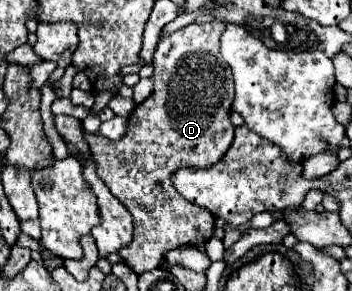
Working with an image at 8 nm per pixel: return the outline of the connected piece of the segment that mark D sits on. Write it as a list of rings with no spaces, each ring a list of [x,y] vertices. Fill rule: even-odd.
[[[207,21],[207,23],[191,23],[191,25],[187,25],[187,27],[183,27],[183,29],[175,31],[175,33],[161,35],[159,45],[157,45],[157,49],[155,49],[155,59],[153,59],[153,67],[155,67],[155,75],[153,75],[155,89],[153,89],[153,93],[149,95],[149,99],[145,99],[141,105],[137,105],[137,107],[133,109],[133,113],[129,115],[127,133],[125,133],[121,139],[111,141],[111,139],[105,139],[101,133],[95,135],[95,133],[87,133],[87,131],[83,129],[83,133],[85,133],[85,141],[87,141],[87,145],[89,145],[89,155],[91,155],[93,163],[95,163],[95,167],[97,167],[97,175],[99,175],[101,181],[107,185],[107,189],[111,191],[111,195],[117,197],[117,199],[119,199],[119,201],[129,209],[129,213],[133,215],[133,227],[135,227],[135,229],[133,229],[133,241],[131,241],[129,247],[121,249],[119,255],[123,257],[123,261],[125,261],[125,263],[127,263],[127,265],[137,273],[137,275],[139,275],[139,273],[145,273],[145,271],[153,271],[155,267],[159,267],[167,251],[177,249],[177,247],[181,247],[181,245],[203,245],[203,243],[207,243],[207,241],[211,239],[211,235],[213,235],[213,229],[215,229],[215,217],[213,217],[207,209],[197,207],[197,205],[185,201],[185,199],[175,191],[175,187],[173,187],[173,183],[171,183],[169,177],[171,177],[171,173],[173,173],[175,169],[179,169],[179,167],[187,167],[187,165],[209,167],[209,165],[217,163],[217,161],[225,155],[225,151],[231,147],[231,141],[233,141],[233,129],[235,129],[233,123],[231,123],[231,103],[233,103],[233,97],[235,97],[235,95],[233,95],[233,93],[235,93],[235,85],[233,85],[233,73],[231,73],[231,67],[223,61],[221,51],[219,51],[219,39],[221,39],[221,35],[223,35],[223,29],[225,29],[225,25],[223,25],[221,21]]]

